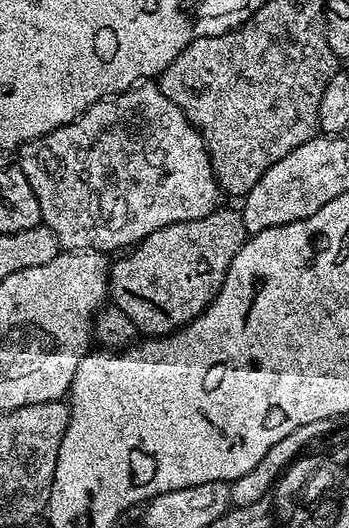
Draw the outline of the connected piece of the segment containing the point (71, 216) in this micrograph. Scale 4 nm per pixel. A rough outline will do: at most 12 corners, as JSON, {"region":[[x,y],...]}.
{"region":[[155,82],[17,159],[60,249],[115,254],[221,204]]}

